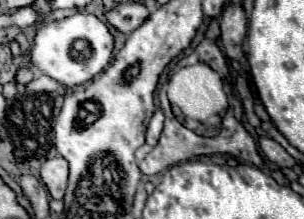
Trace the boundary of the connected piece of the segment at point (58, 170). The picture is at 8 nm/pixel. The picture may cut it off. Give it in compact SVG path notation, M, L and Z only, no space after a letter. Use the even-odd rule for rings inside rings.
M63 157L47 159L41 167L41 181L47 185L53 199L63 199L67 189L67 177L69 177L69 167Z

